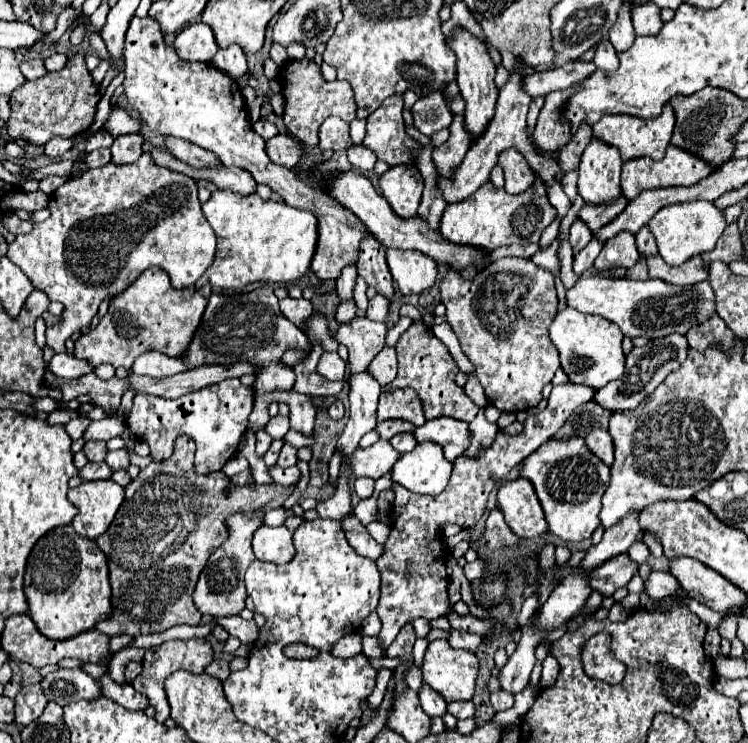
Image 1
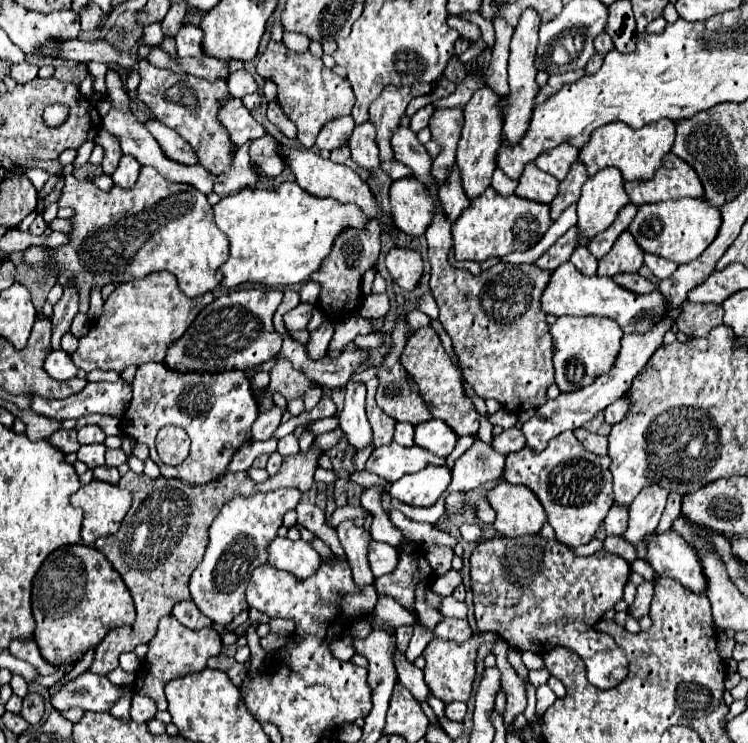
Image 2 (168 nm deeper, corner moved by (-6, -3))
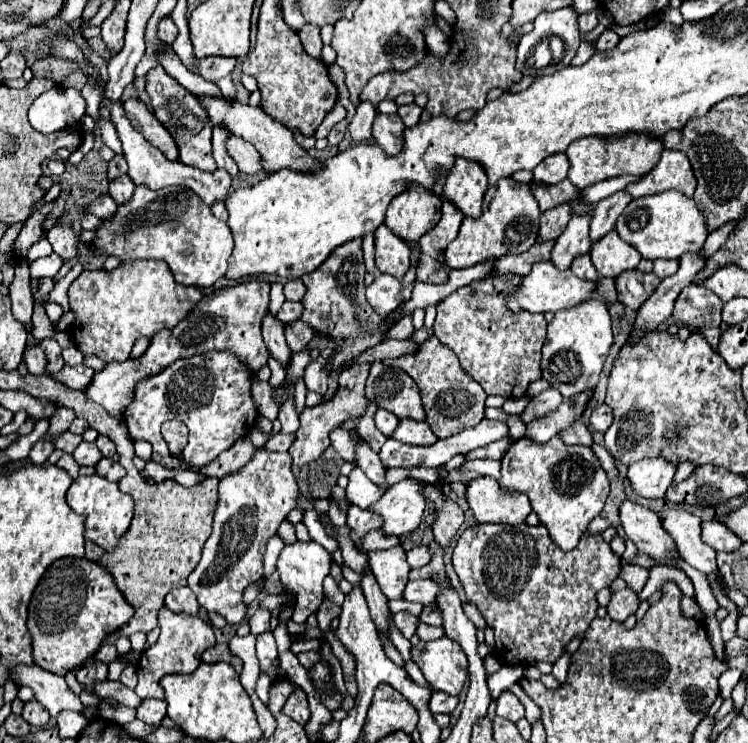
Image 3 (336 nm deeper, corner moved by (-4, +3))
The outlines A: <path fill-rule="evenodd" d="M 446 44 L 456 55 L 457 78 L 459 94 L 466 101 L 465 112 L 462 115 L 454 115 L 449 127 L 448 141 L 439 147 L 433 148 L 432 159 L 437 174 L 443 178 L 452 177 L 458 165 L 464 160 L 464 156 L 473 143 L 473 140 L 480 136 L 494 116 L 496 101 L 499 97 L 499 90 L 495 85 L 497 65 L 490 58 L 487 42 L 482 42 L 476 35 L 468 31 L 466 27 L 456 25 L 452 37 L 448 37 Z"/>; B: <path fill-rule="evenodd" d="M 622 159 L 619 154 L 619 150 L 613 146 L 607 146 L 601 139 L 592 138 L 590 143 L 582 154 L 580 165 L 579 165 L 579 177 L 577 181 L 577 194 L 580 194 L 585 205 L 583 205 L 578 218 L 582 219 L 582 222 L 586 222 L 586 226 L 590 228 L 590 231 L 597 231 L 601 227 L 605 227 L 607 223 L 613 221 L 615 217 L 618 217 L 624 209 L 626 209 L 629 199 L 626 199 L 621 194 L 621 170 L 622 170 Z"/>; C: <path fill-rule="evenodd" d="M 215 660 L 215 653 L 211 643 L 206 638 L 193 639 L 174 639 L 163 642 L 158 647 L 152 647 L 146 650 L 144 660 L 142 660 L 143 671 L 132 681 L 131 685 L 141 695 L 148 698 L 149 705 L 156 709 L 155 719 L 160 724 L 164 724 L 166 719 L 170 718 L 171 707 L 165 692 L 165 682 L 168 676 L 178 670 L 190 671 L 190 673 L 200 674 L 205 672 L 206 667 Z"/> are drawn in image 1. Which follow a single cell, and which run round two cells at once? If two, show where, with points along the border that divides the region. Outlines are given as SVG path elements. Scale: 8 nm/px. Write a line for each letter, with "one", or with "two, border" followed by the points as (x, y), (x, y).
A: two, border (464, 114), (464, 125), (475, 137)
B: two, border (620, 193), (612, 201), (585, 203)
C: one

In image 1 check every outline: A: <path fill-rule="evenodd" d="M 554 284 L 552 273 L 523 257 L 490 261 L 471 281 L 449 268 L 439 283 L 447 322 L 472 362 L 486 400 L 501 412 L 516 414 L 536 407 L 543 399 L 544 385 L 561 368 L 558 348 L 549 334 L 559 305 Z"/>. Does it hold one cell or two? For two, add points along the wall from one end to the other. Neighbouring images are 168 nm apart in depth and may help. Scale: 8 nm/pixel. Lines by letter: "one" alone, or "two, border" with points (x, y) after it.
A: one

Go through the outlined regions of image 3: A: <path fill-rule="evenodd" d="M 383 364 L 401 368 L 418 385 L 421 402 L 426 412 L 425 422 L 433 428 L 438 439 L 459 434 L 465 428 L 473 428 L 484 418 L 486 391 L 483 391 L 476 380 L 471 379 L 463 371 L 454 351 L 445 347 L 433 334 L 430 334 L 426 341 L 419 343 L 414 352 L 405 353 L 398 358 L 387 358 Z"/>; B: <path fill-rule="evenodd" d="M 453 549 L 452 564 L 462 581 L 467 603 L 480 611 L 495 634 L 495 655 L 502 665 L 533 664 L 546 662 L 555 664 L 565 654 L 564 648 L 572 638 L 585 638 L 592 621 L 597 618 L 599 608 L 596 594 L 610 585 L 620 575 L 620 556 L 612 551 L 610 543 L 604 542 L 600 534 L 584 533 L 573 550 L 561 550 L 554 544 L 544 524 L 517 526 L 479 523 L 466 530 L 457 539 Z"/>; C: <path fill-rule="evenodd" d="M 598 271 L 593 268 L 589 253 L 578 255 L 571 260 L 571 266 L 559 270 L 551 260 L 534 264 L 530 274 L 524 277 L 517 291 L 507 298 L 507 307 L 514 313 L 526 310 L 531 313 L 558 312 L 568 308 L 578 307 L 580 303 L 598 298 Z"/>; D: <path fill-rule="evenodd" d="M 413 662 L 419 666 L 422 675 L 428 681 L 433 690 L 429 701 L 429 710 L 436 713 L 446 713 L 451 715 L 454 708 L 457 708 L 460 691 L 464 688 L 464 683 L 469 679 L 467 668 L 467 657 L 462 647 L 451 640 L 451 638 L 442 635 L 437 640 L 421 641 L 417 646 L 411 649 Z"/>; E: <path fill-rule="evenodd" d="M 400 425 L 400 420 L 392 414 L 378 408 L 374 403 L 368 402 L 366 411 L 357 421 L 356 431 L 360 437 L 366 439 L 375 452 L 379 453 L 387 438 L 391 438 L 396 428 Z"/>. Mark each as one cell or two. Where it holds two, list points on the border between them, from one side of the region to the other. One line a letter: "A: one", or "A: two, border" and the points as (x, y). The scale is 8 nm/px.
A: one
B: one
C: two, border (568, 269), (579, 277), (597, 280)
D: two, border (433, 691), (441, 690), (447, 694), (457, 695)
E: two, border (378, 408), (374, 416), (374, 423), (387, 437)

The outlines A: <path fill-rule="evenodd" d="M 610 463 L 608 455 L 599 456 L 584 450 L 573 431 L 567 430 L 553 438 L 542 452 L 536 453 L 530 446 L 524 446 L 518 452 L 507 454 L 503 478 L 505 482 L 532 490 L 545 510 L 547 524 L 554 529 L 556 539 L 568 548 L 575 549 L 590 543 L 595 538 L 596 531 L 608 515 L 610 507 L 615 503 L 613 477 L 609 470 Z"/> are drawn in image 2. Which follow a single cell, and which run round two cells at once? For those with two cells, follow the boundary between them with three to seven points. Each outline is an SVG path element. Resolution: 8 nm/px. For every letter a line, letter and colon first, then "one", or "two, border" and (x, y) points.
A: one

